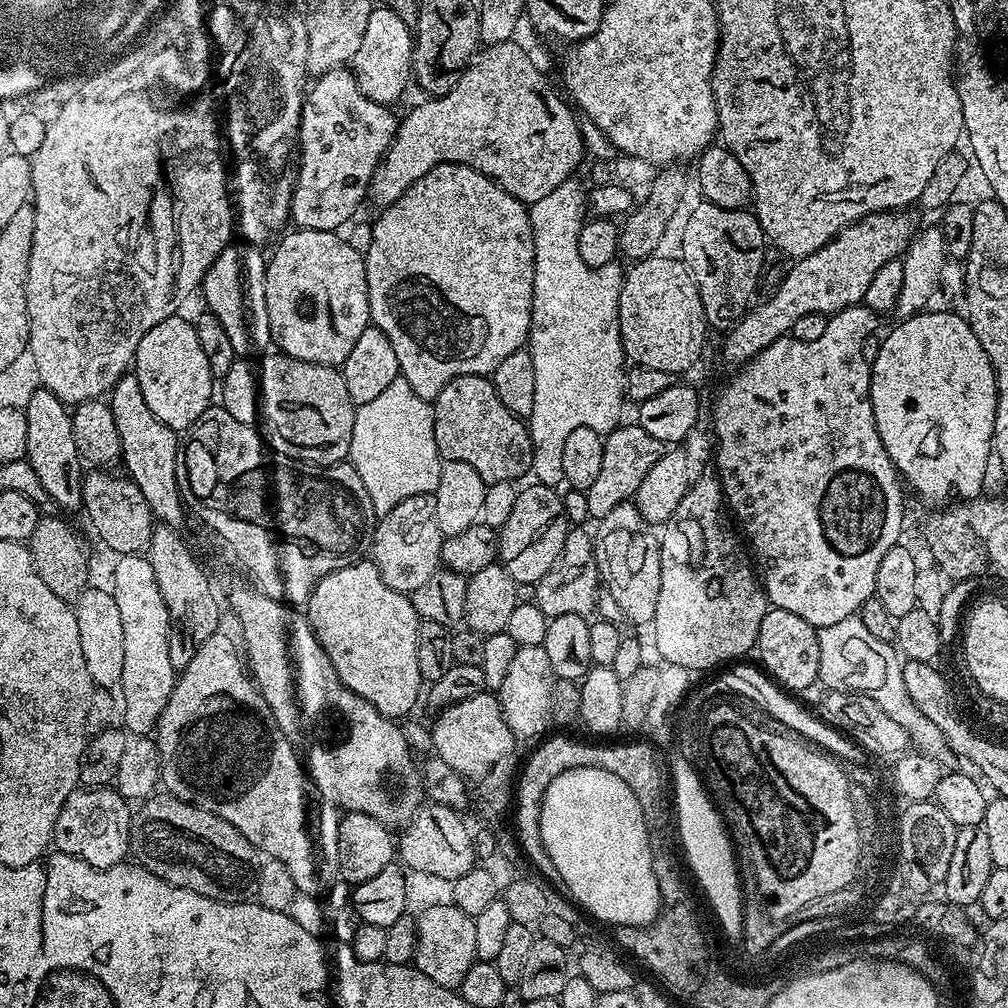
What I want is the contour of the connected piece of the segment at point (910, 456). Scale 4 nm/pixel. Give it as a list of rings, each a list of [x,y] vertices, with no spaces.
[[[925,310],[899,321],[897,328],[888,332],[888,337],[880,344],[880,349],[870,360],[872,381],[870,382],[870,398],[874,410],[874,422],[878,434],[882,438],[882,446],[886,454],[892,459],[897,473],[902,477],[903,483],[908,484],[924,500],[929,500],[929,505],[944,506],[949,502],[966,501],[974,496],[979,496],[985,491],[984,475],[988,472],[988,456],[993,455],[992,435],[994,434],[994,414],[996,413],[996,379],[994,370],[990,366],[990,358],[986,358],[986,350],[982,350],[978,338],[974,338],[974,330],[970,330],[967,319],[963,315],[955,316],[952,312],[932,312]]]

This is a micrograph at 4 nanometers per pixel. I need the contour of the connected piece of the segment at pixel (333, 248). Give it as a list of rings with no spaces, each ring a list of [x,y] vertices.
[[[305,228],[291,231],[285,231],[279,237],[280,245],[273,250],[272,256],[270,252],[264,266],[266,314],[270,318],[270,330],[275,347],[285,356],[293,356],[302,362],[343,365],[350,350],[354,350],[354,342],[358,342],[362,330],[370,326],[364,257],[361,252],[348,245],[343,235],[336,232]]]

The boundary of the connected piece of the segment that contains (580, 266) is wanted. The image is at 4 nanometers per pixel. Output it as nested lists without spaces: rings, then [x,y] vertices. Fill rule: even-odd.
[[[569,182],[550,190],[550,194],[546,194],[546,198],[538,198],[538,202],[534,202],[528,208],[530,230],[534,238],[534,290],[532,291],[532,321],[530,322],[526,347],[528,353],[534,358],[534,410],[526,417],[526,423],[528,425],[528,434],[532,437],[531,475],[536,475],[533,477],[548,488],[556,488],[564,484],[562,446],[566,446],[566,438],[570,433],[579,428],[589,428],[601,434],[612,432],[618,427],[619,420],[616,419],[619,418],[624,404],[626,405],[626,357],[622,346],[622,338],[620,337],[620,323],[618,322],[618,298],[622,290],[625,269],[623,267],[619,268],[619,263],[616,262],[601,268],[591,268],[586,266],[586,262],[582,262],[582,258],[578,254],[578,234],[580,233],[581,224],[585,223],[586,220],[586,216],[580,213],[582,210],[585,211],[585,208],[586,188],[583,188],[580,184],[575,184],[575,182]]]

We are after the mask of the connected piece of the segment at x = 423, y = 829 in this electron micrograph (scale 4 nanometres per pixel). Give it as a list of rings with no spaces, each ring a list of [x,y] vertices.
[[[428,802],[417,808],[403,825],[404,833],[398,836],[398,856],[403,867],[425,872],[428,876],[437,876],[445,882],[462,878],[466,870],[477,867],[476,845],[470,832],[468,836],[468,828],[460,821],[460,816],[457,809],[435,802]]]

